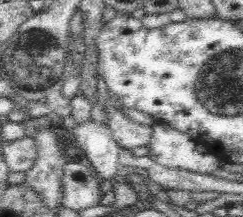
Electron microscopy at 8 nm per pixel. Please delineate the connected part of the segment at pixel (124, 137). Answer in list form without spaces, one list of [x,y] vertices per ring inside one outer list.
[[[109,106],[105,109],[109,119],[107,127],[120,148],[130,150],[136,146],[146,146],[150,141],[150,126],[130,121],[114,107]]]

